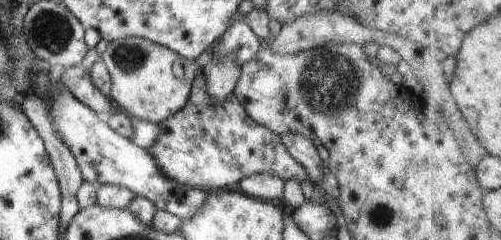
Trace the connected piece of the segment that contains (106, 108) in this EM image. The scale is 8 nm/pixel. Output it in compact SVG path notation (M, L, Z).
M81 64L66 67L66 71L61 75L61 80L80 102L95 110L101 117L106 118L115 112L116 106L111 98L104 96L93 85L88 71Z

